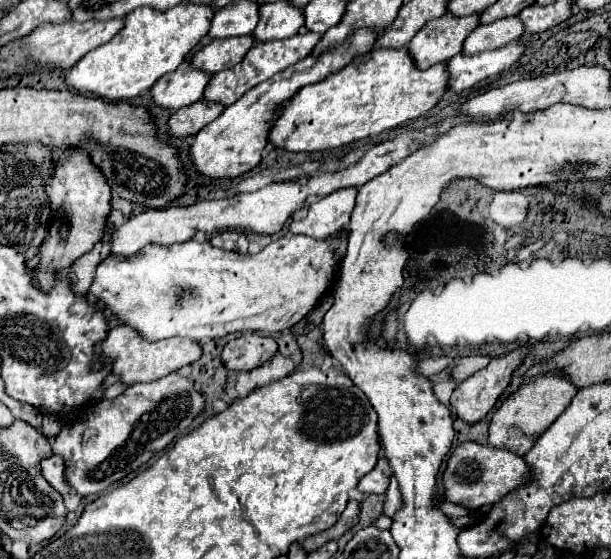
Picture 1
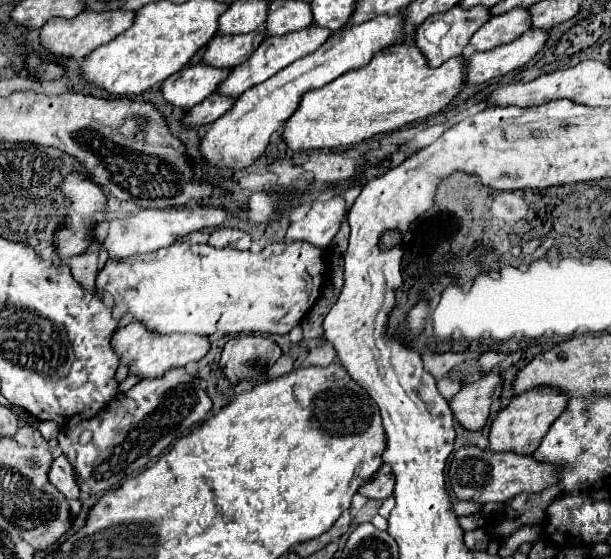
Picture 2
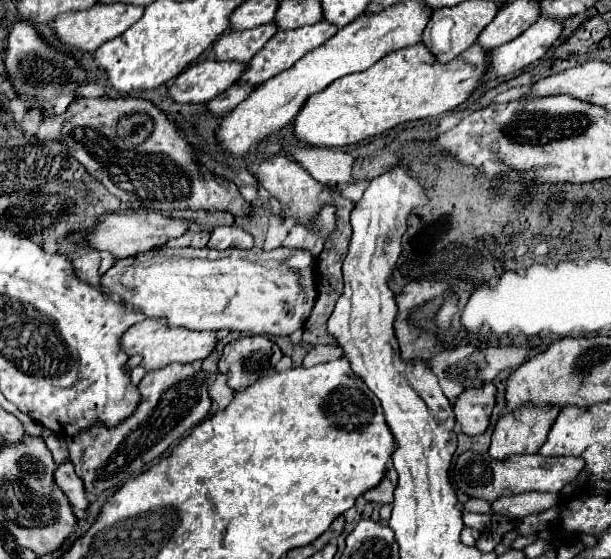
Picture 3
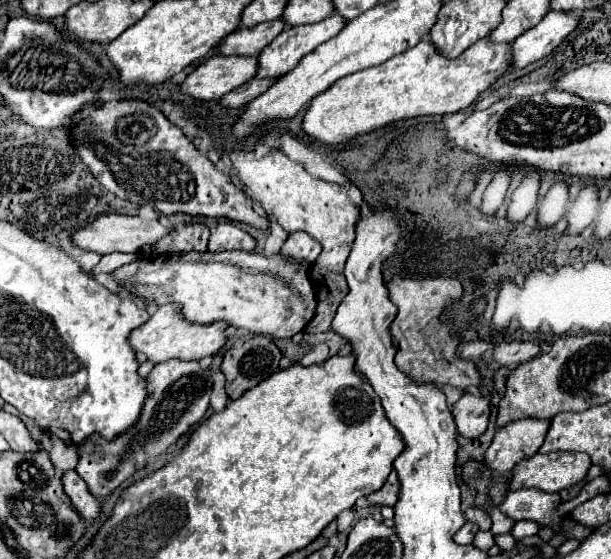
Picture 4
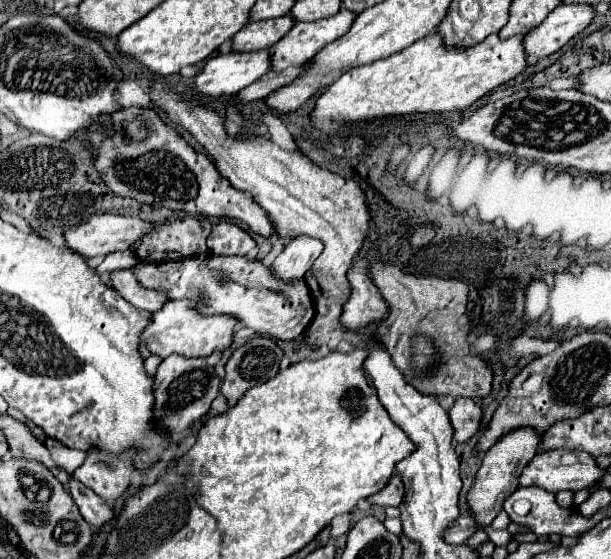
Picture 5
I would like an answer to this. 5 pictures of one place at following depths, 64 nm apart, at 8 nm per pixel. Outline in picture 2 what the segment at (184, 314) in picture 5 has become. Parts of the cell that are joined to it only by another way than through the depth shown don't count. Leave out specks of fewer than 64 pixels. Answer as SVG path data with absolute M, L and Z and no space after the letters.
M130 322L122 328L118 328L112 336L112 350L120 358L120 364L128 366L130 374L136 374L140 378L156 378L162 376L162 372L168 372L172 368L182 368L188 362L198 362L208 352L208 338L196 336L196 334L152 334L148 332L140 322Z

